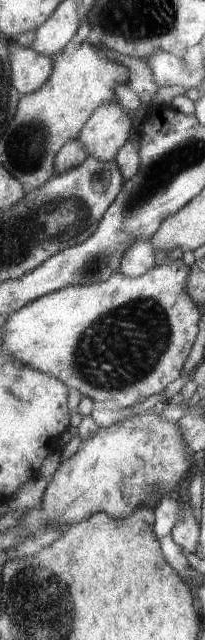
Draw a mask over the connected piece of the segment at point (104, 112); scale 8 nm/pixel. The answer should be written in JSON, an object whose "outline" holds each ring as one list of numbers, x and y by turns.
{"outline":[[114,101,100,105,79,134,79,141,89,156,114,161,132,136,132,118,128,110]]}

